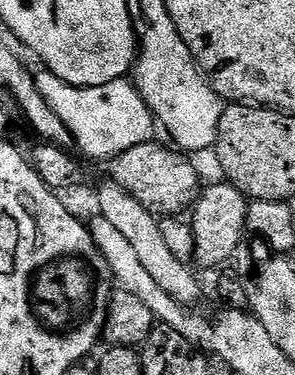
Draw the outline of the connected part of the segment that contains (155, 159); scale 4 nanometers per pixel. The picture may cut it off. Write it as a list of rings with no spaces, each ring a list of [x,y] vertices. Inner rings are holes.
[[[149,142],[142,146],[134,146],[122,154],[111,157],[107,161],[107,179],[113,184],[122,186],[126,194],[130,194],[142,206],[146,206],[161,215],[181,215],[199,199],[202,190],[201,180],[194,170],[191,159],[181,151],[176,152],[164,144]]]

